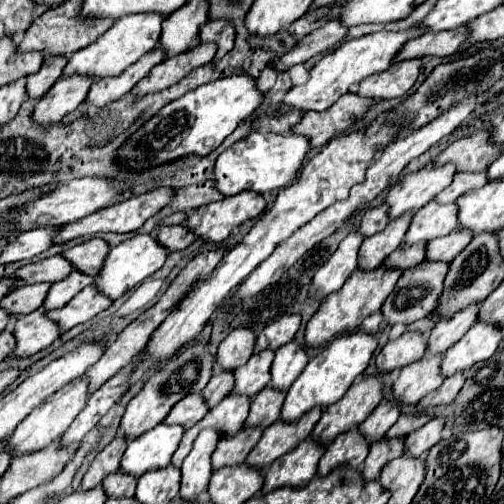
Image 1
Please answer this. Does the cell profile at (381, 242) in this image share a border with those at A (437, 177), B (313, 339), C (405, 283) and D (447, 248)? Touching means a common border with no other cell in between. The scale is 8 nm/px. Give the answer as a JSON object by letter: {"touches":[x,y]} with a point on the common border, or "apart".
{"A":{"touches":[401,215]},"B":{"touches":[369,269]},"C":"apart","D":"apart"}

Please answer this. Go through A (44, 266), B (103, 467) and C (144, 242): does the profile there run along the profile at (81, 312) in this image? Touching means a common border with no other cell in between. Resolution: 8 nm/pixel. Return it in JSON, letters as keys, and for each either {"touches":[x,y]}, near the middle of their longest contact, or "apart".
{"A":"apart","B":"apart","C":{"touches":[100,293]}}

